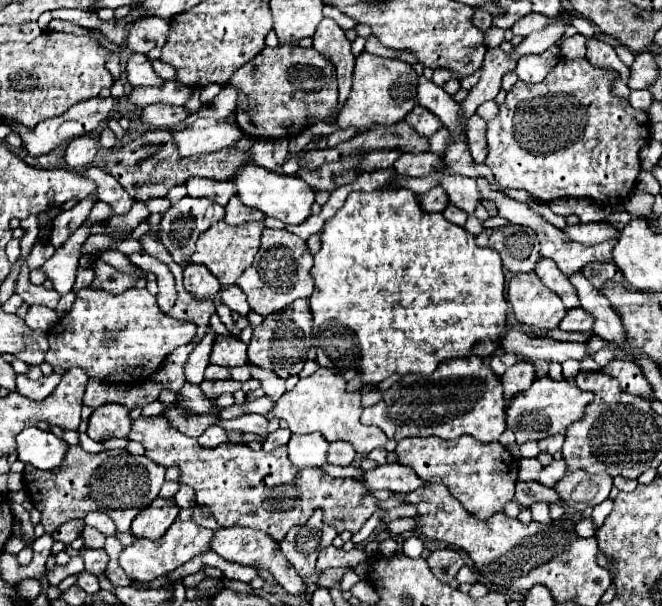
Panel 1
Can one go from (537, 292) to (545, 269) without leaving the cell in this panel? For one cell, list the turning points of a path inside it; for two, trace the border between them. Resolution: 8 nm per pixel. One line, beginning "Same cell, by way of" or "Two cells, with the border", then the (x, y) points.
Two cells, with the border (533, 271), (536, 272), (544, 286), (547, 286), (560, 297), (567, 310)

